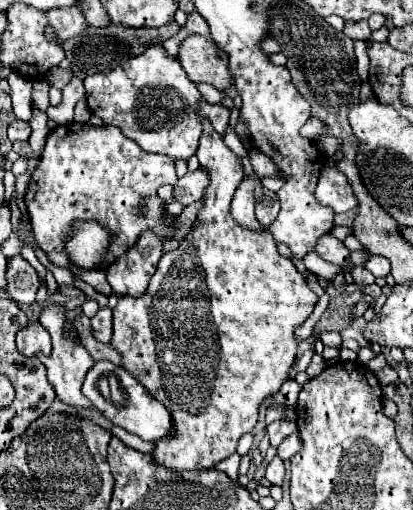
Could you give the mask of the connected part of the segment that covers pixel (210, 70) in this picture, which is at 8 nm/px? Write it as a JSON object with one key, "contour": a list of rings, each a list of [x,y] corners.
{"contour":[[[189,36],[179,46],[179,62],[191,82],[205,82],[217,90],[233,88],[231,72],[227,68],[227,54],[219,52],[213,42],[203,36]]]}

